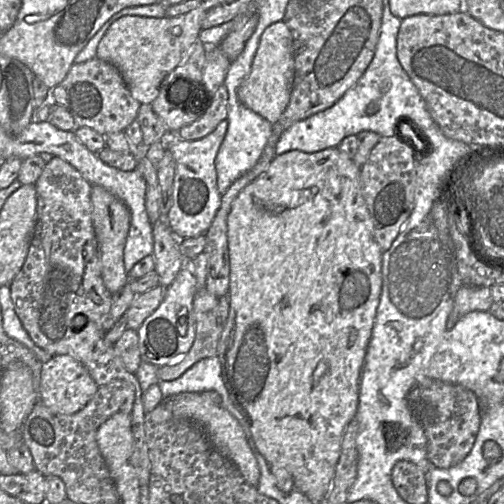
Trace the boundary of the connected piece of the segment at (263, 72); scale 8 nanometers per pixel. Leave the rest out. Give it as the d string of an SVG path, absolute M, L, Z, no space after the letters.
M282 20L269 25L262 33L251 71L237 90L238 99L248 109L274 124L289 103L293 74L292 35Z

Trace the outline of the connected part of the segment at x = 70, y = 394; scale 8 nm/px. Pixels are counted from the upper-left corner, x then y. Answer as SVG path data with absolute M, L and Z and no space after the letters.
M55 355L42 364L38 401L54 413L70 415L81 410L93 397L98 387L82 364L68 355Z

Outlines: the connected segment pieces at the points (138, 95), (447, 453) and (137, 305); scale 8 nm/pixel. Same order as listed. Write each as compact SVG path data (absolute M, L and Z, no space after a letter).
M195 8L175 17L123 16L110 25L99 41L96 58L118 68L135 100L151 104L159 94L163 80L183 62L198 41L206 12Z
M436 379L416 382L406 395L409 412L427 438L427 456L434 467L450 468L469 454L480 427L480 405L467 388Z
M158 285L144 293L136 294L123 314L126 326L137 330L143 321L160 305L166 294L167 287Z

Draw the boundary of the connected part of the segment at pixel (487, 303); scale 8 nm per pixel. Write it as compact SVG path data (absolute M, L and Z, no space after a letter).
M462 285L454 298L454 306L446 322L447 329L472 311L489 311L494 304L491 288L485 286Z

